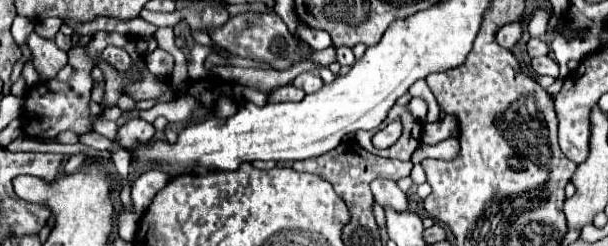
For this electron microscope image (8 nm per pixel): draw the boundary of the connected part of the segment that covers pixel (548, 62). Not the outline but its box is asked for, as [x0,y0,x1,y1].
[531,55,559,77]

